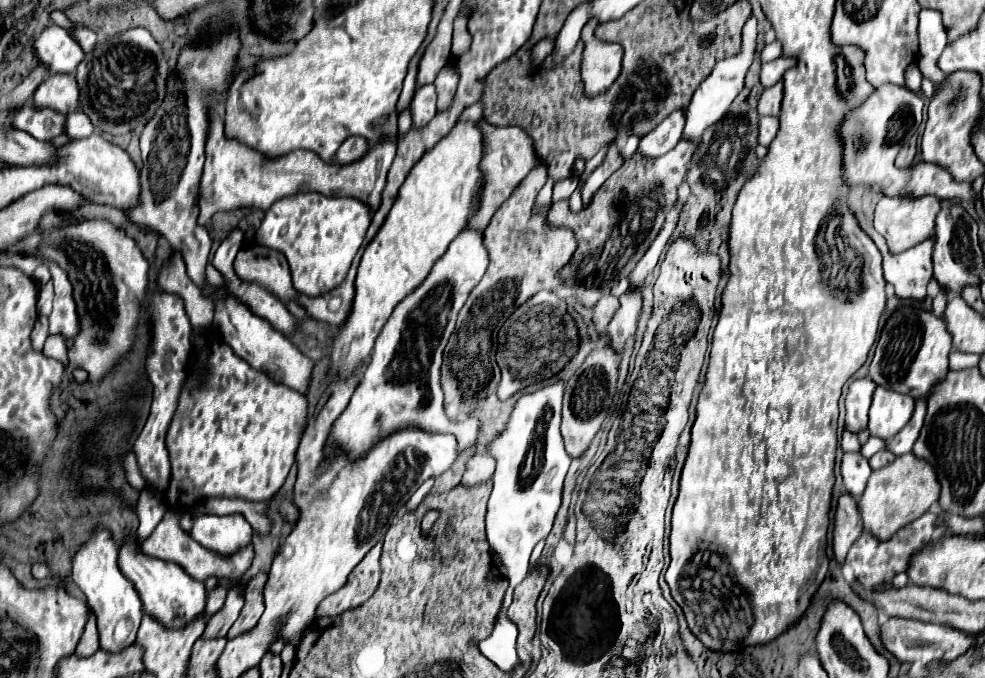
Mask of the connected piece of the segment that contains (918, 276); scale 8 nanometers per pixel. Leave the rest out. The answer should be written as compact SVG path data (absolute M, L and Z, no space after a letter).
M926 239L904 253L882 257L886 281L894 287L898 299L924 301L926 285L932 279L932 239Z

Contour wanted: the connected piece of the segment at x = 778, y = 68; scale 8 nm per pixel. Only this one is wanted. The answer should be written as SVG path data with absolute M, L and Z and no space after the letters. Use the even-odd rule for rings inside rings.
M778 57L776 61L770 61L770 63L762 63L762 75L760 75L760 81L764 87L772 87L776 85L784 73L796 65L796 57Z

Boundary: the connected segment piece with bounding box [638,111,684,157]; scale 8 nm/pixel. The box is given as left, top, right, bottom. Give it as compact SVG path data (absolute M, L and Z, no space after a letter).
M684 111L672 113L652 133L642 137L638 151L648 155L648 157L658 157L658 155L668 153L680 141L680 137L682 137L682 129L684 129L684 115L682 113Z

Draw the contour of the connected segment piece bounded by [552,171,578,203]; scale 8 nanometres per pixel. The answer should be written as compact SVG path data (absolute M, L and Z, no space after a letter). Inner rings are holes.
M574 171L574 173L572 173L572 177L568 177L568 179L564 179L564 181L554 183L552 203L570 199L570 195L574 193L574 189L576 189L576 187L578 187L578 171Z

